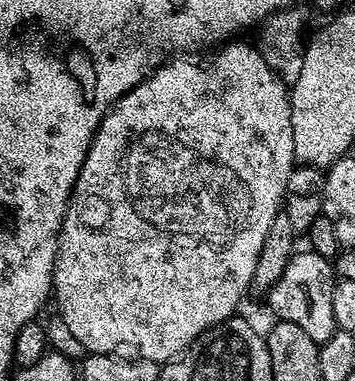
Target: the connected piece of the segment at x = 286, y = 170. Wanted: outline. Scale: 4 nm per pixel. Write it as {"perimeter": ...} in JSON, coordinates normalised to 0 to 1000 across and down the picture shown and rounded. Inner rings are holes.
{"perimeter":[[[654,105],[654,108],[645,108],[645,110],[642,110],[642,113],[639,113],[639,118],[634,118],[634,121],[631,121],[631,123],[628,123],[628,126],[608,126],[608,129],[600,129],[600,131],[608,131],[608,134],[603,134],[603,136],[600,136],[600,142],[575,142],[575,139],[586,139],[586,136],[521,136],[521,139],[515,139],[515,142],[501,142],[501,144],[493,144],[493,147],[487,147],[487,150],[482,150],[482,152],[476,152],[476,155],[470,155],[470,160],[465,160],[465,165],[462,165],[462,171],[459,171],[459,173],[445,173],[445,176],[439,176],[439,181],[437,181],[437,184],[431,184],[431,186],[428,186],[428,192],[425,192],[425,194],[420,194],[420,197],[417,197],[417,202],[411,202],[411,205],[406,205],[406,207],[400,207],[400,210],[397,210],[397,213],[394,213],[394,218],[392,218],[392,220],[389,220],[389,223],[386,223],[386,226],[380,226],[380,228],[377,228],[377,231],[375,231],[375,234],[372,234],[372,236],[369,236],[369,239],[366,239],[366,241],[355,241],[355,244],[352,244],[352,247],[349,247],[349,249],[344,249],[344,252],[341,252],[341,257],[335,257],[335,260],[332,260],[332,265],[330,265],[330,268],[324,268],[324,273],[318,273],[318,278],[313,278],[313,281],[310,281],[310,283],[307,283],[307,289],[304,289],[304,291],[301,291],[301,294],[299,294],[299,297],[293,297],[293,310],[290,310],[290,315],[287,315],[287,318],[282,318],[282,333],[279,333],[279,336],[273,336],[273,339],[270,339],[270,352],[268,352],[268,357],[265,357],[265,360],[262,360],[262,362],[259,362],[259,375],[256,375],[256,378],[254,378],[254,388],[251,388],[251,391],[248,391],[248,407],[245,407],[245,409],[242,409],[242,420],[239,420],[239,423],[237,423],[237,428],[234,428],[234,430],[231,430],[231,441],[228,441],[228,444],[225,444],[225,449],[223,449],[223,451],[220,451],[220,472],[217,472],[217,475],[214,475],[214,480],[211,480],[211,483],[208,483],[208,493],[206,493],[206,496],[203,496],[203,512],[200,512],[200,514],[197,514],[197,525],[194,525],[194,528],[192,528],[192,554],[189,554],[189,556],[186,556],[186,567],[183,567],[183,570],[180,570],[180,585],[177,585],[177,588],[175,588],[175,598],[172,598],[172,601],[169,601],[169,638],[166,638],[166,640],[163,640],[163,661],[161,661],[161,664],[158,664],[158,701],[155,701],[155,703],[152,703],[152,714],[149,714],[149,717],[146,717],[146,756],[149,756],[149,764],[152,764],[152,803],[155,803],[155,793],[158,793],[158,803],[161,803],[161,808],[163,808],[163,811],[169,811],[169,835],[172,835],[172,840],[175,840],[175,843],[180,843],[180,856],[183,856],[183,861],[186,861],[186,864],[192,864],[192,866],[194,866],[194,871],[197,871],[197,874],[203,874],[203,887],[206,887],[206,892],[208,892],[208,895],[214,895],[214,898],[217,898],[217,903],[220,903],[220,906],[225,906],[225,908],[239,908],[239,913],[242,913],[242,916],[239,916],[239,921],[245,921],[245,927],[248,927],[248,929],[330,929],[330,932],[332,932],[332,934],[335,934],[335,937],[338,937],[338,940],[397,940],[397,942],[400,942],[400,945],[423,945],[423,948],[425,948],[425,950],[448,950],[448,953],[454,953],[454,955],[459,955],[459,953],[465,953],[465,950],[479,950],[479,948],[485,948],[485,942],[490,942],[490,940],[501,940],[501,937],[507,937],[507,932],[510,932],[510,929],[515,929],[515,927],[518,927],[518,921],[521,921],[521,919],[527,919],[527,916],[530,916],[530,911],[532,911],[532,908],[538,908],[538,906],[541,906],[541,900],[544,900],[544,898],[549,898],[549,895],[552,895],[552,890],[555,890],[555,887],[566,887],[566,885],[569,885],[569,879],[572,879],[572,877],[575,877],[575,874],[580,874],[580,869],[583,869],[583,866],[586,866],[586,864],[589,864],[589,861],[592,861],[592,858],[594,858],[594,856],[611,856],[611,853],[614,853],[614,850],[617,850],[617,848],[620,848],[620,845],[634,845],[634,840],[639,840],[639,837],[642,837],[642,835],[648,835],[648,832],[656,832],[656,827],[662,827],[662,824],[665,824],[665,822],[668,822],[668,816],[673,816],[673,814],[665,814],[665,811],[670,811],[670,808],[673,808],[673,803],[676,803],[676,790],[682,790],[682,787],[685,787],[685,782],[687,782],[687,769],[693,769],[693,766],[696,766],[696,769],[701,769],[701,761],[704,761],[704,753],[707,753],[707,745],[710,745],[710,727],[713,727],[713,724],[715,724],[715,693],[727,693],[727,661],[738,661],[738,640],[741,640],[741,635],[746,635],[746,633],[749,633],[749,609],[761,609],[761,588],[772,588],[772,577],[775,577],[775,575],[777,575],[777,567],[780,567],[780,562],[786,562],[786,559],[792,559],[792,551],[794,551],[794,543],[797,543],[797,538],[800,538],[800,507],[803,507],[803,504],[806,504],[806,470],[811,470],[811,465],[814,465],[814,462],[817,462],[817,451],[820,451],[820,449],[823,449],[823,438],[825,438],[825,436],[831,436],[831,433],[837,433],[837,423],[834,423],[834,391],[831,391],[831,388],[828,388],[828,336],[825,336],[825,333],[823,333],[823,328],[820,328],[820,325],[817,325],[817,304],[820,304],[820,302],[823,302],[823,260],[820,260],[820,255],[817,255],[817,236],[814,236],[814,228],[811,228],[811,226],[808,226],[808,223],[806,223],[806,220],[803,220],[803,215],[800,215],[800,213],[797,213],[797,210],[792,210],[792,205],[789,205],[789,202],[786,202],[786,199],[780,199],[780,194],[777,194],[777,192],[772,192],[772,186],[766,186],[766,181],[763,181],[763,178],[761,178],[761,168],[755,168],[755,165],[752,165],[752,163],[749,163],[749,157],[746,157],[746,155],[744,155],[744,152],[741,152],[741,150],[738,150],[738,144],[732,144],[732,134],[730,134],[730,129],[724,129],[724,123],[721,123],[721,121],[718,121],[718,118],[713,118],[713,113],[710,113],[710,121],[707,121],[707,115],[704,115],[704,113],[699,113],[699,110],[665,110],[665,108],[676,108],[676,105]]]}

